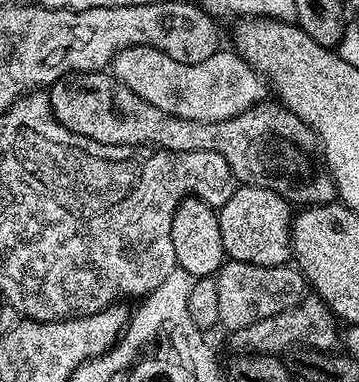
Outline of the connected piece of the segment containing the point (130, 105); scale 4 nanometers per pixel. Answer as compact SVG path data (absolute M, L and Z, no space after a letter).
M89 70L86 72L72 72L66 78L58 78L49 87L51 111L62 126L69 128L74 134L82 138L97 140L101 144L116 146L150 146L160 150L169 150L176 154L188 154L204 150L217 152L225 156L229 168L235 173L236 179L245 186L260 186L277 192L292 204L308 206L322 206L336 201L335 181L327 171L327 164L323 161L321 147L305 123L294 114L290 108L275 100L258 102L253 108L241 112L235 118L220 122L198 122L185 120L172 114L161 112L161 108L153 108L149 100L141 100L137 92L125 88L110 73Z

